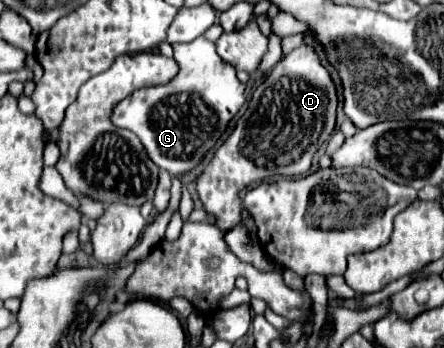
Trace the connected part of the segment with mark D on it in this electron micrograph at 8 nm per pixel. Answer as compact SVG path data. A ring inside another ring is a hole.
M313 45L297 47L285 55L255 89L249 109L239 117L235 131L197 179L199 199L207 213L215 217L215 227L227 231L241 221L239 193L247 185L271 177L305 175L313 155L335 131L337 105L337 87Z

